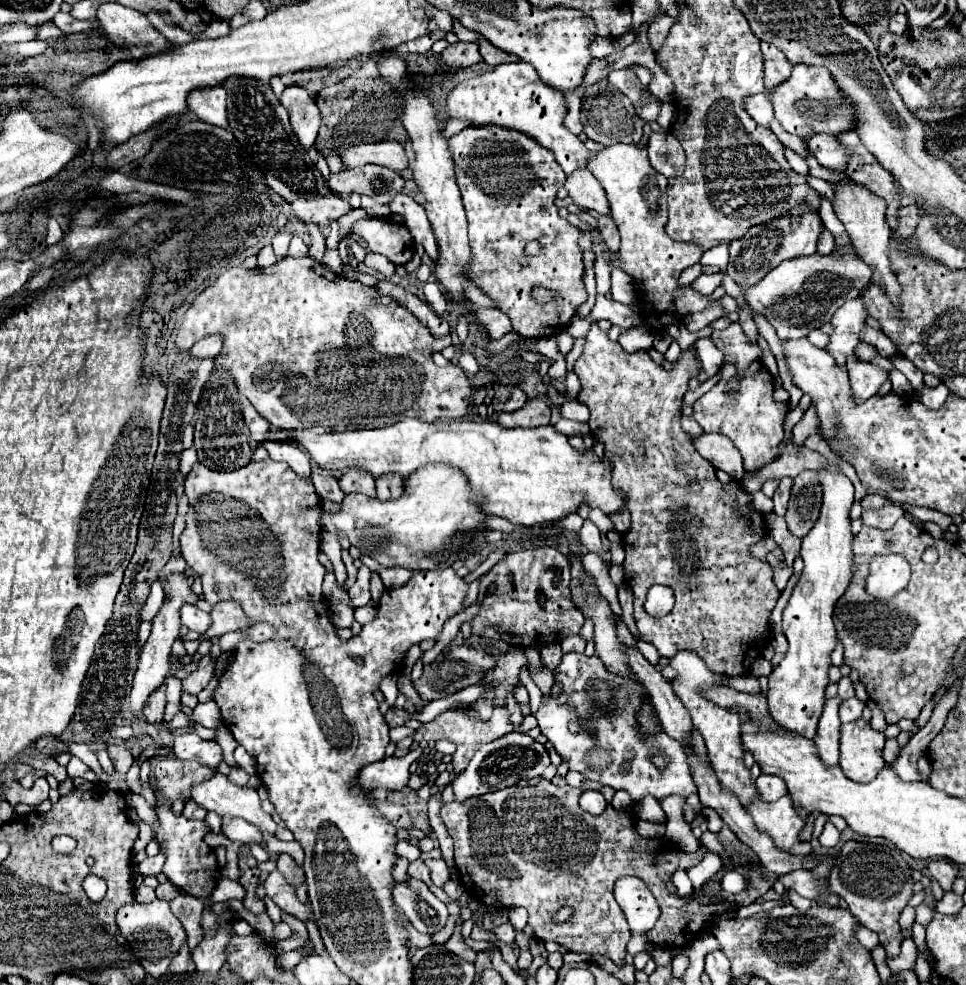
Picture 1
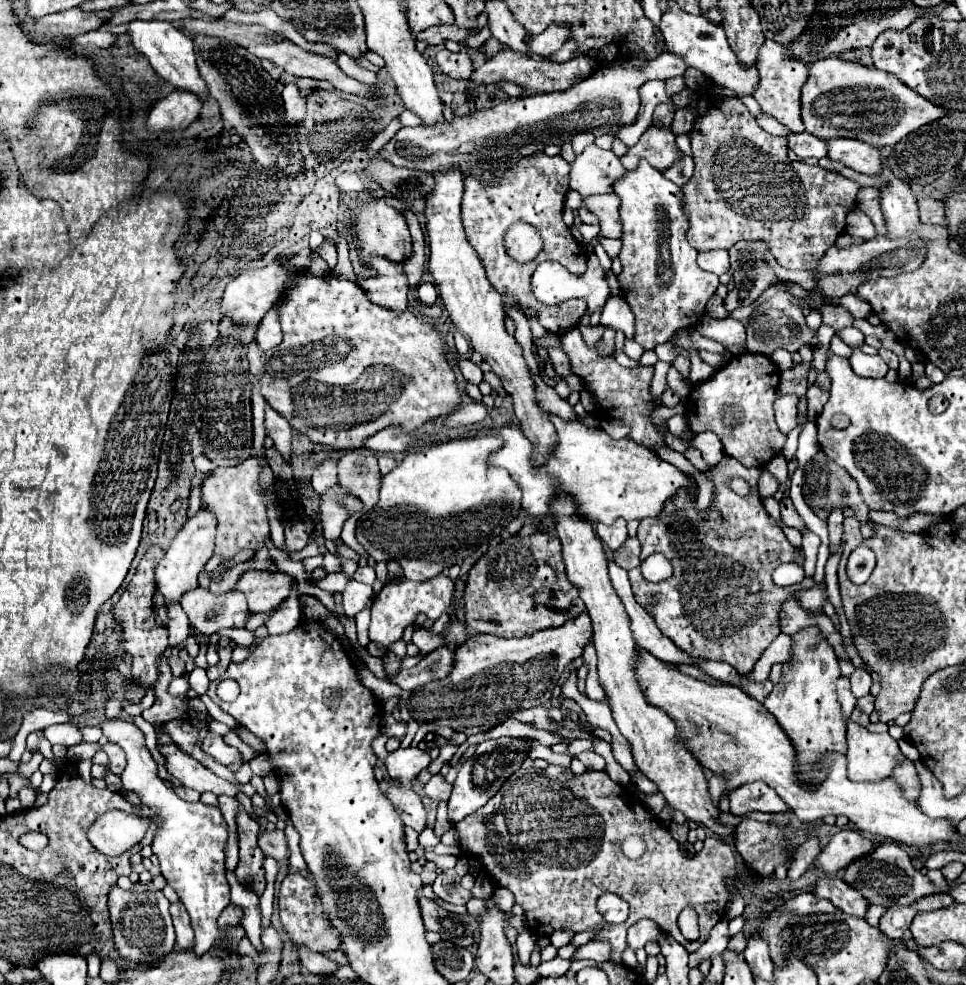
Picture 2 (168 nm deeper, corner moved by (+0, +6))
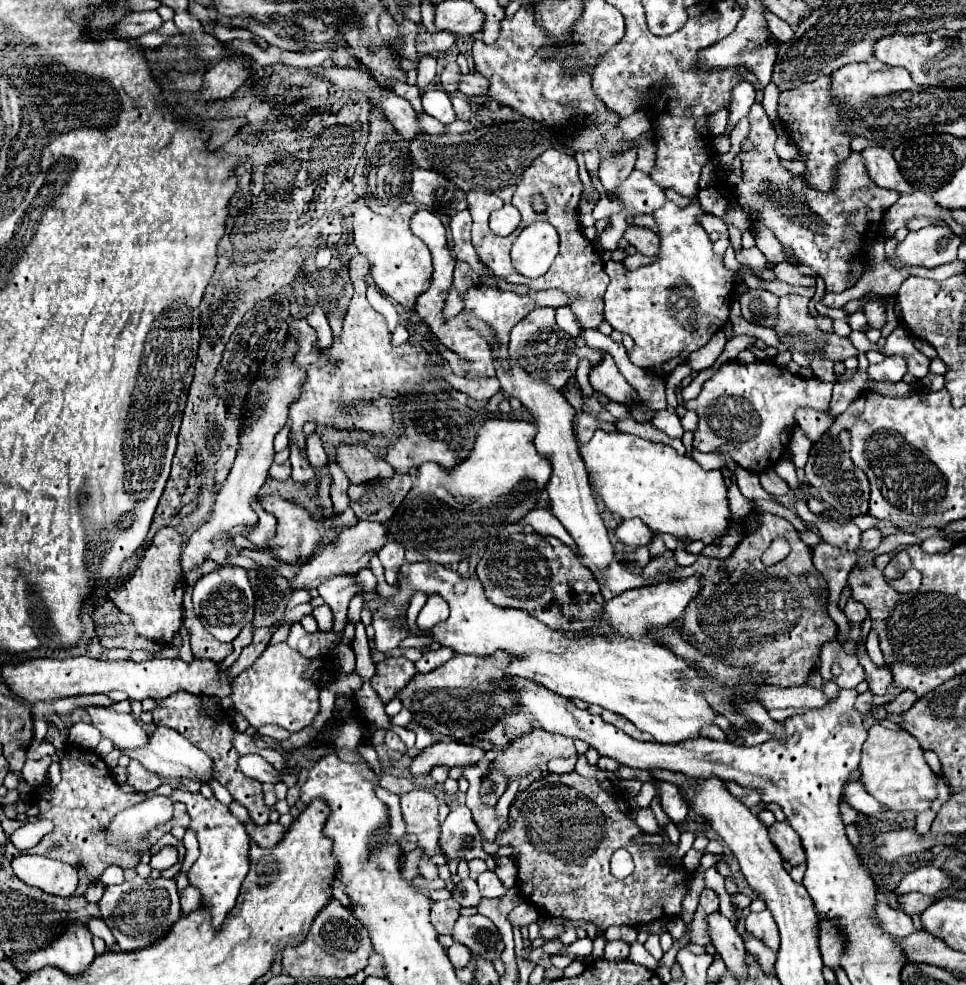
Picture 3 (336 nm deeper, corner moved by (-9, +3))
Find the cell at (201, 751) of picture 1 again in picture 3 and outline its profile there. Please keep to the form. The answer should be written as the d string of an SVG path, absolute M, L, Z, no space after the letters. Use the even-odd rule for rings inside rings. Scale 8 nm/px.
M258 754L242 756L240 762L238 762L238 766L240 766L240 770L242 770L246 776L250 776L250 778L254 778L254 780L272 782L272 784L280 782L280 774L278 774L262 756L258 756Z

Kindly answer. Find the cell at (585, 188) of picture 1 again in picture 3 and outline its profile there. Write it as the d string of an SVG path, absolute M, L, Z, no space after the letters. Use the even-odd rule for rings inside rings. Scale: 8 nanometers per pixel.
M628 226L624 238L644 256L654 256L660 250L660 238L648 230L648 228L638 228L638 226Z

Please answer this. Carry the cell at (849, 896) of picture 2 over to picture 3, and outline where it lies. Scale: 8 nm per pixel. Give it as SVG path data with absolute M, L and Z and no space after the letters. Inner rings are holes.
M876 904L876 914L878 920L882 920L884 930L888 930L888 934L892 934L894 938L906 938L914 932L920 932L920 928L914 926L912 918L902 910L894 910L886 904Z

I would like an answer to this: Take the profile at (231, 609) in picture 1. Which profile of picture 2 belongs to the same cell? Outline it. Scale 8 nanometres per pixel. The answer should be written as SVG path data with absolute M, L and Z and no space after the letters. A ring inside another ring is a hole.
M245 571L241 575L241 579L237 581L237 589L241 593L245 593L245 597L247 597L247 605L249 605L251 615L271 613L289 595L289 585L291 585L291 577L281 571L277 571L275 575L267 575L267 571Z

